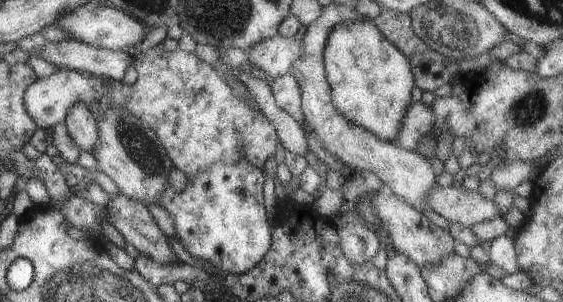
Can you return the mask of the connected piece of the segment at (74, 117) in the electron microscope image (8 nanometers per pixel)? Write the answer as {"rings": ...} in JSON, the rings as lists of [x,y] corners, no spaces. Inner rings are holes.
{"rings":[[[76,103],[65,112],[63,118],[67,133],[80,150],[93,154],[97,141],[97,122],[84,103]]]}

